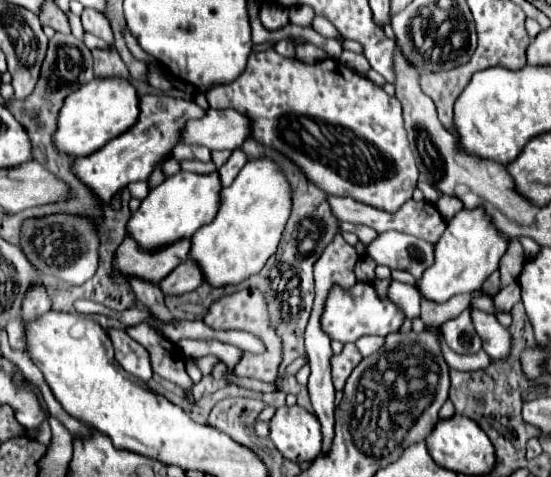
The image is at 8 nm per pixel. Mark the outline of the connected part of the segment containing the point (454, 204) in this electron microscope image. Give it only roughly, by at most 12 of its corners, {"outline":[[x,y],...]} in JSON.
{"outline":[[441,195],[435,205],[441,217],[451,219],[463,209],[455,197]]}

